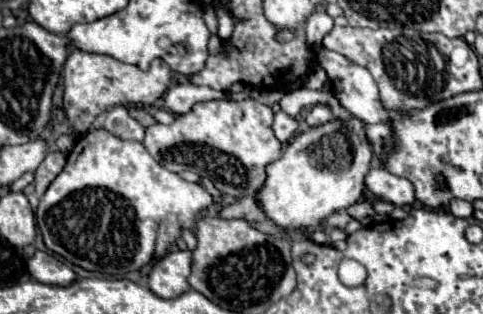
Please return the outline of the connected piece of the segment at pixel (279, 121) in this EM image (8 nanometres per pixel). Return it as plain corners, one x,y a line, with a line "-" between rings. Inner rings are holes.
279,111
275,115
275,123
273,123
273,131
275,131
275,137
281,141
281,143
287,143
295,131
297,131
297,119
295,117
289,117
285,111

